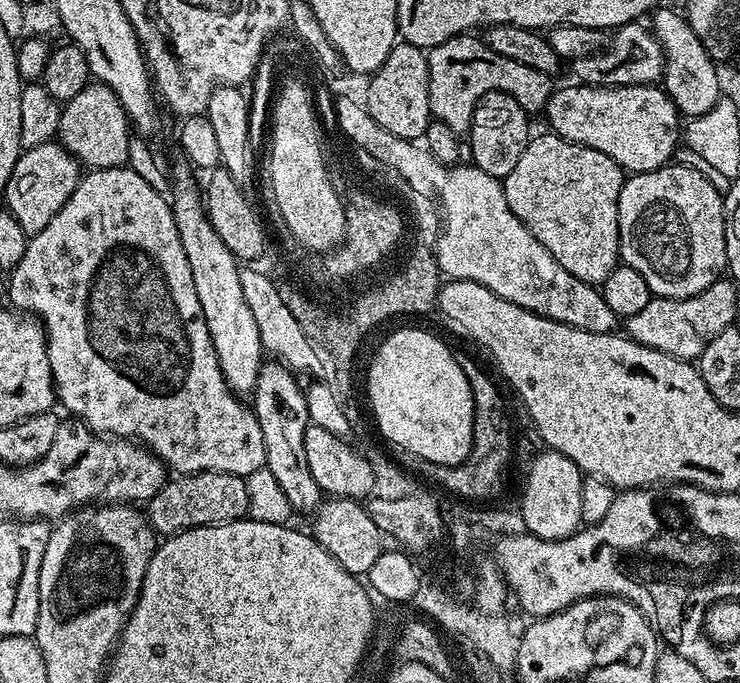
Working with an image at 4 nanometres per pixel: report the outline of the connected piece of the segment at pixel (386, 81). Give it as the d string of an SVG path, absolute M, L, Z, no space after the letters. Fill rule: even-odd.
M398 42L390 50L386 62L376 72L371 73L368 93L362 96L366 110L387 132L400 136L403 140L415 141L423 137L430 119L428 101L428 57L425 49Z

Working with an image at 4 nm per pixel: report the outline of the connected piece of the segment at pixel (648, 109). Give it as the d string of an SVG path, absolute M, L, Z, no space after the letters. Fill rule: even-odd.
M572 82L569 88L557 87L548 100L546 117L553 133L575 144L598 150L624 169L625 173L652 172L673 159L676 143L682 140L682 117L663 87L650 84L597 86Z

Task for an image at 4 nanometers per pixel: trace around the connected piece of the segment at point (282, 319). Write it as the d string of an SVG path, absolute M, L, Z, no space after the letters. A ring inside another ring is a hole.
M244 266L240 268L240 281L242 282L242 294L246 294L246 306L250 306L250 314L254 314L254 322L258 322L258 334L265 353L273 361L283 364L284 367L292 369L297 374L305 372L313 378L319 377L317 357L305 335L302 334L298 320L291 314L286 303L282 302L273 277L259 272L256 266Z

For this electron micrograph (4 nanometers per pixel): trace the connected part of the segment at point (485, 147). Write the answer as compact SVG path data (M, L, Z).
M487 92L476 104L472 121L466 133L466 148L472 151L471 163L486 174L503 178L518 166L522 150L528 145L530 114L513 96L505 92Z

